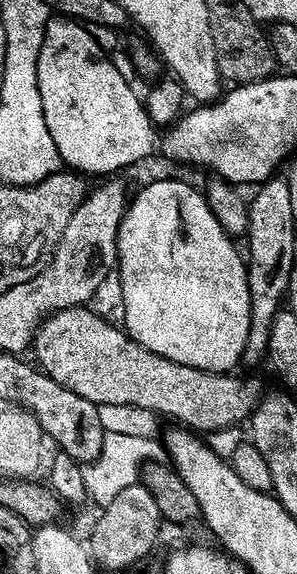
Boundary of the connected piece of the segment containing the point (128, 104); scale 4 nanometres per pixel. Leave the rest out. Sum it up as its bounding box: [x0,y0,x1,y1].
[39,18,159,178]

